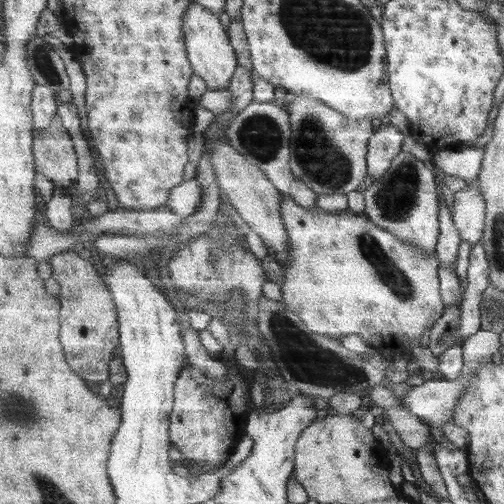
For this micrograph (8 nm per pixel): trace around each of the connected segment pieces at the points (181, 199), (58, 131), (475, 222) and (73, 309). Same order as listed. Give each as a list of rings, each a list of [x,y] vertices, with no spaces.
[[[190,176],[172,190],[170,202],[165,208],[171,209],[179,218],[187,219],[187,216],[199,210],[203,195],[204,188],[200,180]]]
[[[57,115],[53,126],[34,131],[34,155],[37,173],[48,176],[56,186],[69,187],[79,174],[78,153],[70,130]]]
[[[470,184],[454,194],[451,218],[462,239],[474,247],[486,233],[486,198],[479,184]]]
[[[65,251],[50,258],[52,278],[60,285],[59,299],[62,302],[62,329],[60,337],[66,359],[74,371],[86,379],[90,385],[96,386],[105,380],[110,380],[110,362],[119,355],[120,322],[118,321],[118,306],[106,286],[103,276],[97,274],[91,261],[81,258],[74,251]]]

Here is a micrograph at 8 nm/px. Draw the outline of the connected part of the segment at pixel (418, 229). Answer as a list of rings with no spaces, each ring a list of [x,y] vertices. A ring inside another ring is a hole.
[[[399,153],[392,160],[391,168],[379,182],[362,188],[364,214],[377,226],[392,232],[396,237],[411,243],[418,251],[429,254],[435,251],[440,237],[439,213],[442,201],[438,195],[438,185],[434,170],[411,153]]]

